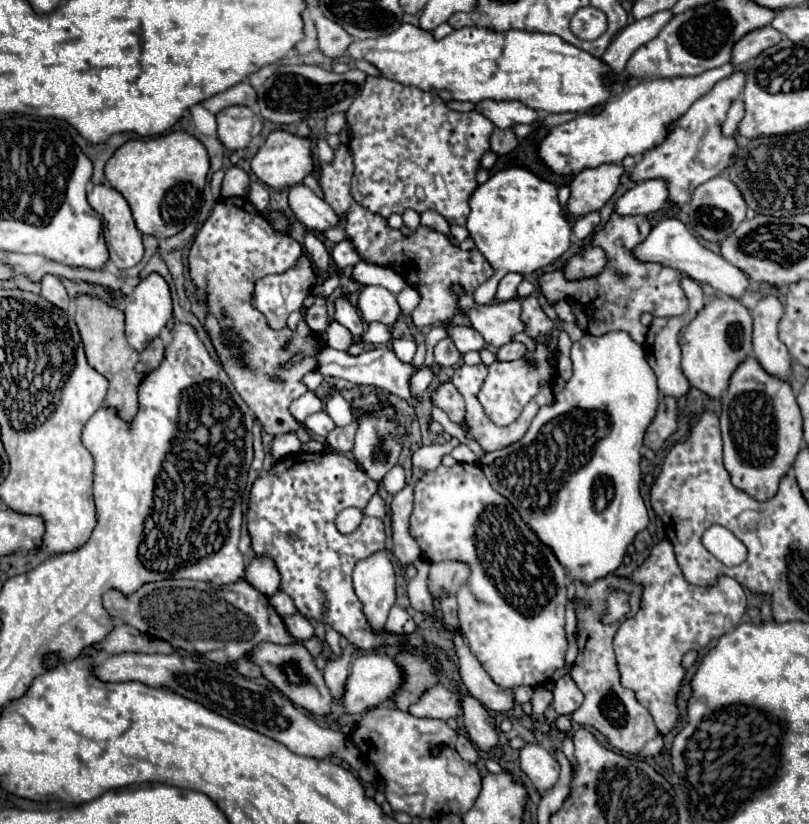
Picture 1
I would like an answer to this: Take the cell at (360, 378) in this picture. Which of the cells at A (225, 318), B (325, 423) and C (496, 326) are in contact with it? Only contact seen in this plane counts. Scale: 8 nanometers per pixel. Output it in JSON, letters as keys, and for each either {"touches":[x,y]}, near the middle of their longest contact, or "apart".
{"A":{"touches":[316,356]},"B":"apart","C":"apart"}

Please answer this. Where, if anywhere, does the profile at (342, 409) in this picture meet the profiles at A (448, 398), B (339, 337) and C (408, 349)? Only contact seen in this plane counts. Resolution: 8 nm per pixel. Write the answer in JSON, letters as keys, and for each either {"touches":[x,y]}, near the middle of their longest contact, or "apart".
{"A":"apart","B":"apart","C":"apart"}

